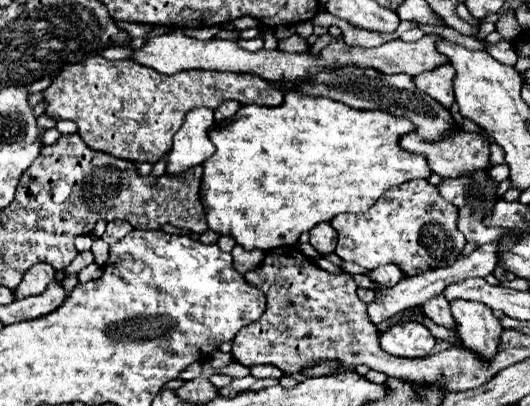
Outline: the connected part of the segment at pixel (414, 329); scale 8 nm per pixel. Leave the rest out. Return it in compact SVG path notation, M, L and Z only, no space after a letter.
M394 324L388 332L380 334L380 346L392 356L424 358L432 354L436 338L422 324Z

